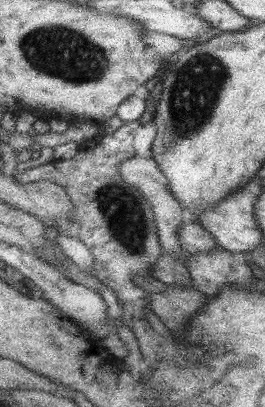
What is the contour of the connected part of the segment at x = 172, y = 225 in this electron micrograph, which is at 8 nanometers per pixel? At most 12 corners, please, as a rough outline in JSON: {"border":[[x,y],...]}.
{"border":[[151,158],[118,165],[148,201],[161,249],[183,262],[176,231],[192,216],[172,197]]}

